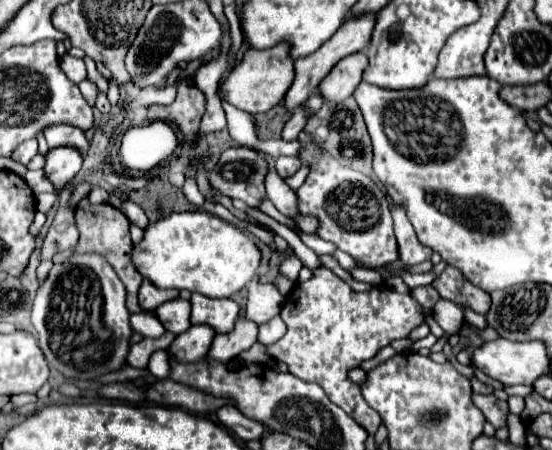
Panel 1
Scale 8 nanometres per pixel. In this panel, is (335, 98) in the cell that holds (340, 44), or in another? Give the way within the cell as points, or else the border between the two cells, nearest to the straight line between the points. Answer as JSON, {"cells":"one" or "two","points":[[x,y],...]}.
{"cells":"two","points":[[317,92],[320,82],[342,58],[365,51]]}

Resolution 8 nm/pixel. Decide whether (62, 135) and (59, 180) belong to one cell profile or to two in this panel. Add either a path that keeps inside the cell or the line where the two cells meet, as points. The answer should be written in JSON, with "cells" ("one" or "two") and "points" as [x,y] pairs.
{"cells":"two","points":[[49,149],[59,147],[70,147],[75,148],[76,150],[78,150],[78,152],[81,152],[81,155],[83,155]]}

